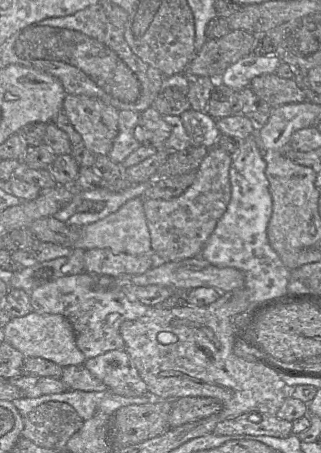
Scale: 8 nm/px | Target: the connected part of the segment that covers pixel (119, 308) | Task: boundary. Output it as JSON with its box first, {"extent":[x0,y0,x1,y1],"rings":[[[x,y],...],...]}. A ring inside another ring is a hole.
{"extent":[30,272,151,359],"rings":[[[86,272],[64,276],[34,289],[30,293],[32,311],[37,314],[60,314],[72,325],[75,342],[86,359],[112,350],[124,349],[120,334],[124,321],[136,320],[151,309],[151,306],[129,300],[123,293],[97,288],[98,274]]]}

